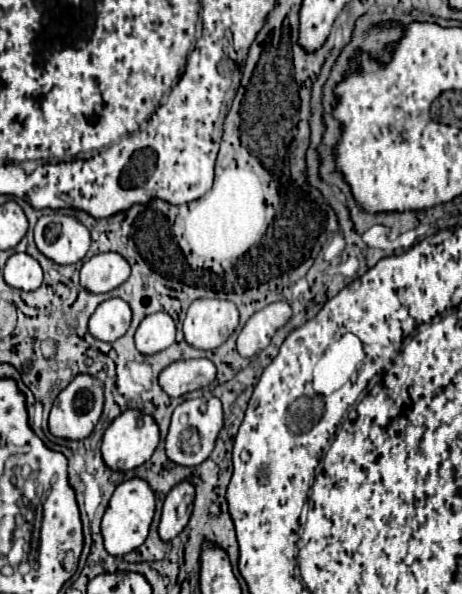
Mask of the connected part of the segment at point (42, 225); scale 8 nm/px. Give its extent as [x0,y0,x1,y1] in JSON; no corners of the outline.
[34,213,90,265]

